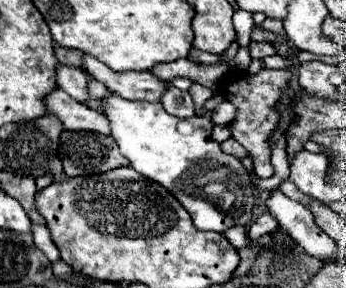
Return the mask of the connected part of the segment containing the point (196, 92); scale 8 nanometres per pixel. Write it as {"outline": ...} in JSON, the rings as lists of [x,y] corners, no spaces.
{"outline":[[[193,83],[191,85],[191,95],[193,95],[193,103],[195,103],[195,111],[197,111],[197,115],[205,115],[205,109],[203,109],[203,103],[211,97],[211,89],[207,89],[207,87],[201,87],[201,85],[197,85],[197,83]]]}

